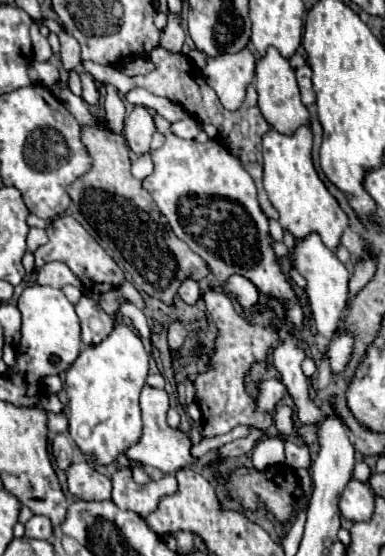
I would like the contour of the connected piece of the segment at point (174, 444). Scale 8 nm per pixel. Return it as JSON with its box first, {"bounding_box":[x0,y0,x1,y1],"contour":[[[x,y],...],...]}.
{"bounding_box":[126,384,198,474],"contour":[[[146,384],[140,392],[140,410],[142,410],[144,434],[142,434],[138,444],[128,448],[126,456],[142,466],[154,466],[154,468],[162,470],[164,474],[176,474],[178,470],[198,462],[198,458],[192,456],[192,452],[190,452],[190,448],[192,448],[190,438],[186,434],[182,434],[180,430],[174,430],[166,424],[166,406],[162,406],[162,404],[170,404],[166,390],[156,390],[156,388]]]}

